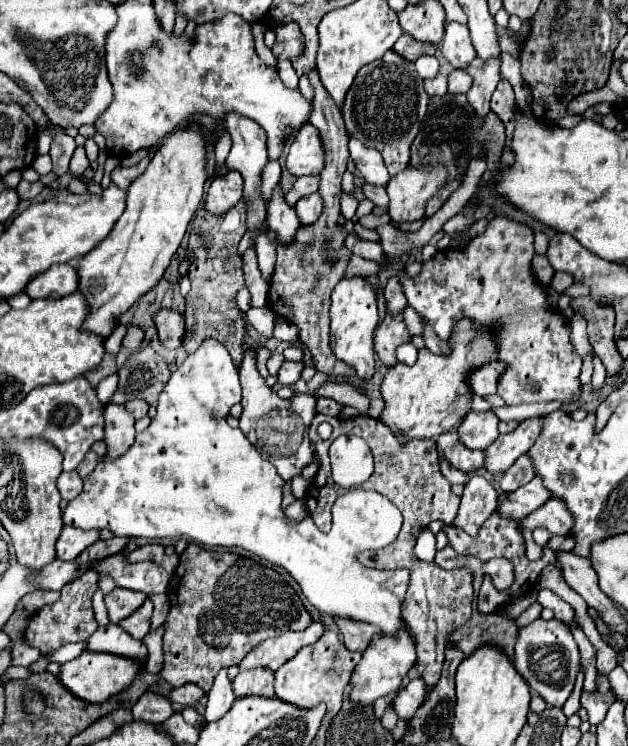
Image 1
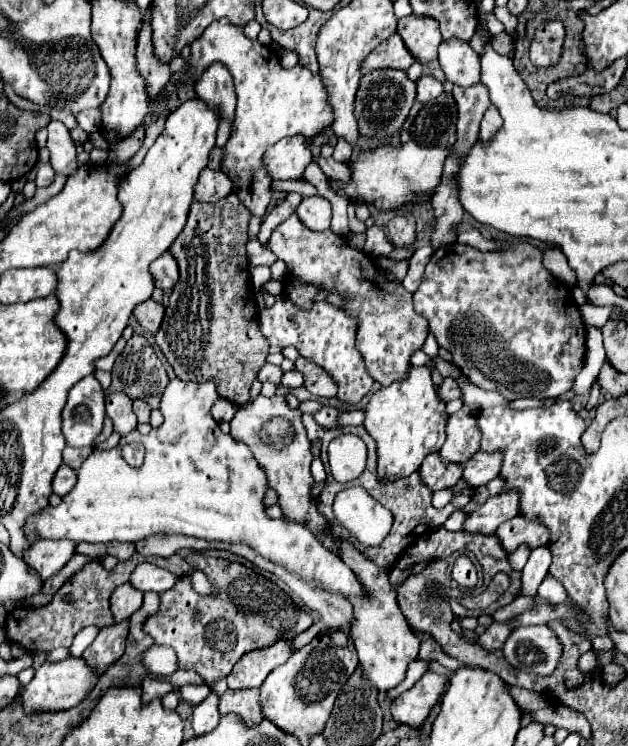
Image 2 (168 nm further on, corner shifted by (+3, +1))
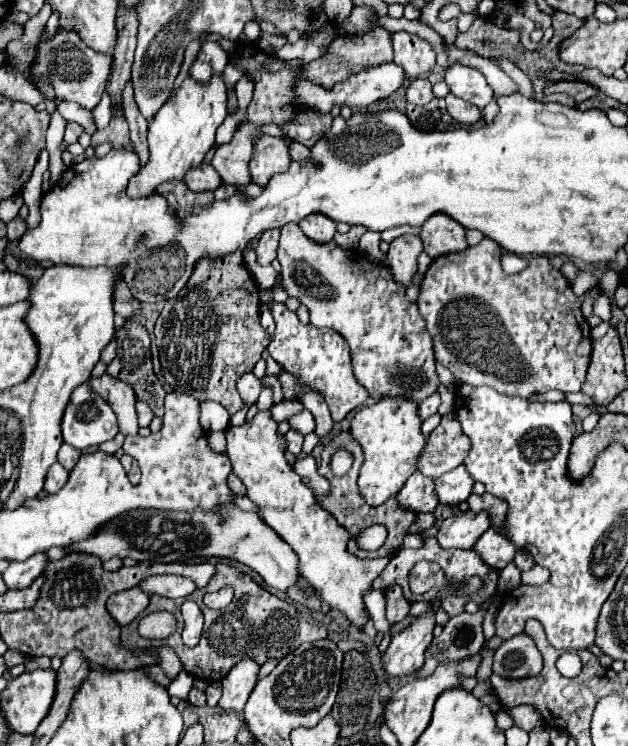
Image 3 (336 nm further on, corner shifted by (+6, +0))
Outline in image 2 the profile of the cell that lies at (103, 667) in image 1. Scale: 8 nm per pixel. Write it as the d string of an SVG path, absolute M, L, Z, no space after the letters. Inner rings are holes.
M68 657L58 663L44 663L40 669L36 669L34 679L24 687L24 693L22 693L24 709L32 713L40 709L58 711L58 709L76 707L94 689L98 679L100 679L100 673L92 673L92 669L88 669L84 661L80 661L80 657Z

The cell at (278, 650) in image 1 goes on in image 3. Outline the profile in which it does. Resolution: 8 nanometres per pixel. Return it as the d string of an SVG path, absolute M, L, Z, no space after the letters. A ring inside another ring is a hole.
M249 658L241 660L237 666L233 666L233 670L223 678L223 696L217 706L239 714L243 710L251 690L257 684L257 670L259 670L259 664Z

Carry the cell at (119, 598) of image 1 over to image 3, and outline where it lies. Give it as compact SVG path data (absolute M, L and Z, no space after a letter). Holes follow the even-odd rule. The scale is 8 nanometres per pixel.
M141 588L117 592L107 600L107 610L117 620L119 626L127 626L129 622L133 622L147 606L149 606L149 594L143 592Z

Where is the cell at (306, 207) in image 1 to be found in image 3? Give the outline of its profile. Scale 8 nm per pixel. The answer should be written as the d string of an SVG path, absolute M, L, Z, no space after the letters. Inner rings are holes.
M311 214L309 218L299 222L299 228L307 234L307 238L311 238L317 244L327 244L333 240L333 234L337 232L335 222L331 222L329 218L321 216L321 214Z

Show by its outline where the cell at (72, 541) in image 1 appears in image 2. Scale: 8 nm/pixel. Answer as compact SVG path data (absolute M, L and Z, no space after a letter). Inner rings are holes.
M34 541L24 555L24 561L32 569L36 569L42 579L48 579L56 575L68 563L68 557L72 557L74 553L74 541Z

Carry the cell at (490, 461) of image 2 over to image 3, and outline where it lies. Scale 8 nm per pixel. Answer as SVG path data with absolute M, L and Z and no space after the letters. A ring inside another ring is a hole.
M457 466L455 470L443 474L441 478L435 478L433 482L435 482L439 504L451 506L451 508L465 502L473 488L473 478L467 474L465 466Z

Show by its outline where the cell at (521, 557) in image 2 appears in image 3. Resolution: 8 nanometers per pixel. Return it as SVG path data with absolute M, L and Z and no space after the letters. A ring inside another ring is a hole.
M511 562L499 572L499 592L513 590L521 584L521 570Z

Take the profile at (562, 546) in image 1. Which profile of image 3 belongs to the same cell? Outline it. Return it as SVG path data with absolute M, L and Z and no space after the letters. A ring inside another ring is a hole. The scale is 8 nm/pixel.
M517 550L513 562L515 562L515 566L517 566L519 570L529 570L529 568L535 566L533 556L529 556L529 552L525 552L525 550Z

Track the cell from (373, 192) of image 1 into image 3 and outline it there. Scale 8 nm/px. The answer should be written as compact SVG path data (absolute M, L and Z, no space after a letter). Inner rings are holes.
M289 142L289 154L291 154L291 160L307 160L309 158L309 148L307 146L301 146L297 142Z

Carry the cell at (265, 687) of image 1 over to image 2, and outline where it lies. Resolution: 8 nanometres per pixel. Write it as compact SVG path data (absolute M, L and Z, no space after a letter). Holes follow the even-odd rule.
M228 689L220 697L220 713L236 713L240 715L248 725L256 725L262 719L262 709L260 709L260 689L242 689L232 693Z

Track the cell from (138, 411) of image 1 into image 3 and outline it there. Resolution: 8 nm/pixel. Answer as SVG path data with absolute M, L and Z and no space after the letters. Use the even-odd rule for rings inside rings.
M137 402L137 414L139 414L139 426L149 426L153 420L153 412L145 402Z

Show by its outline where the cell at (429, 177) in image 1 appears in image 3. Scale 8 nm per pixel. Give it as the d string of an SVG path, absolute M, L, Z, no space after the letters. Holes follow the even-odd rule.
M405 234L391 242L391 248L387 252L387 266L399 286L407 288L413 284L413 276L417 272L417 258L421 252L423 244L419 236Z

